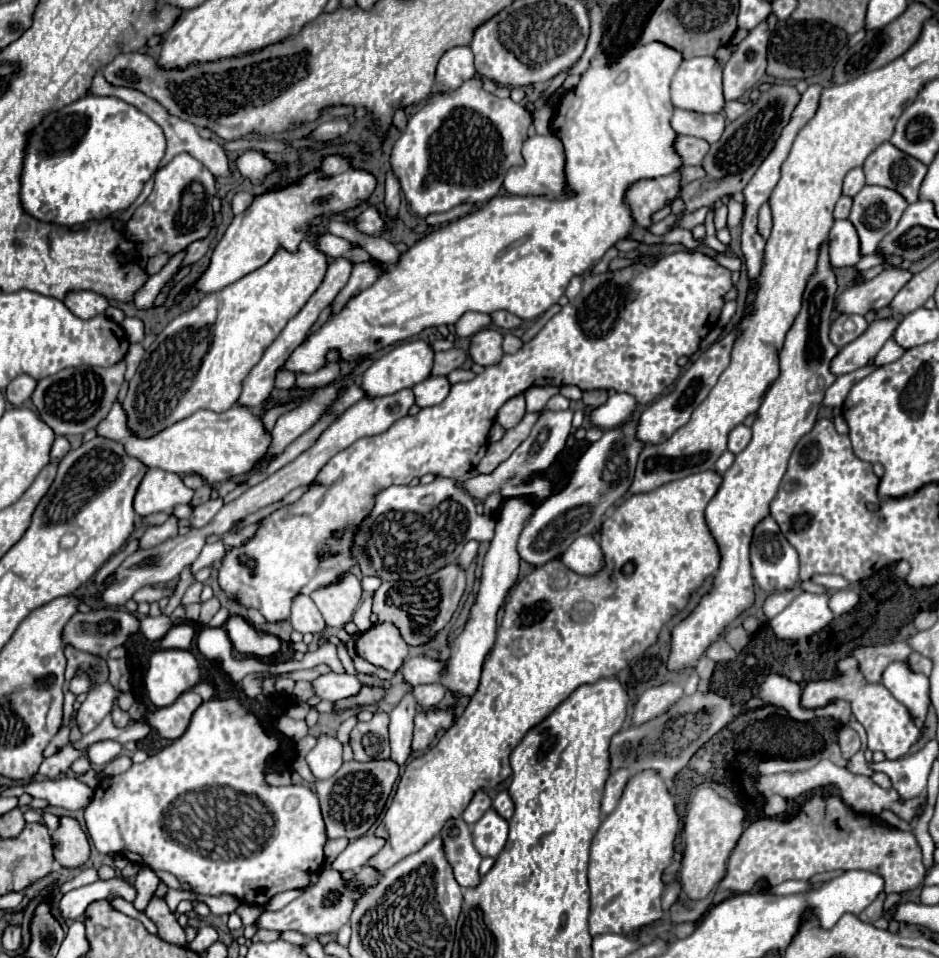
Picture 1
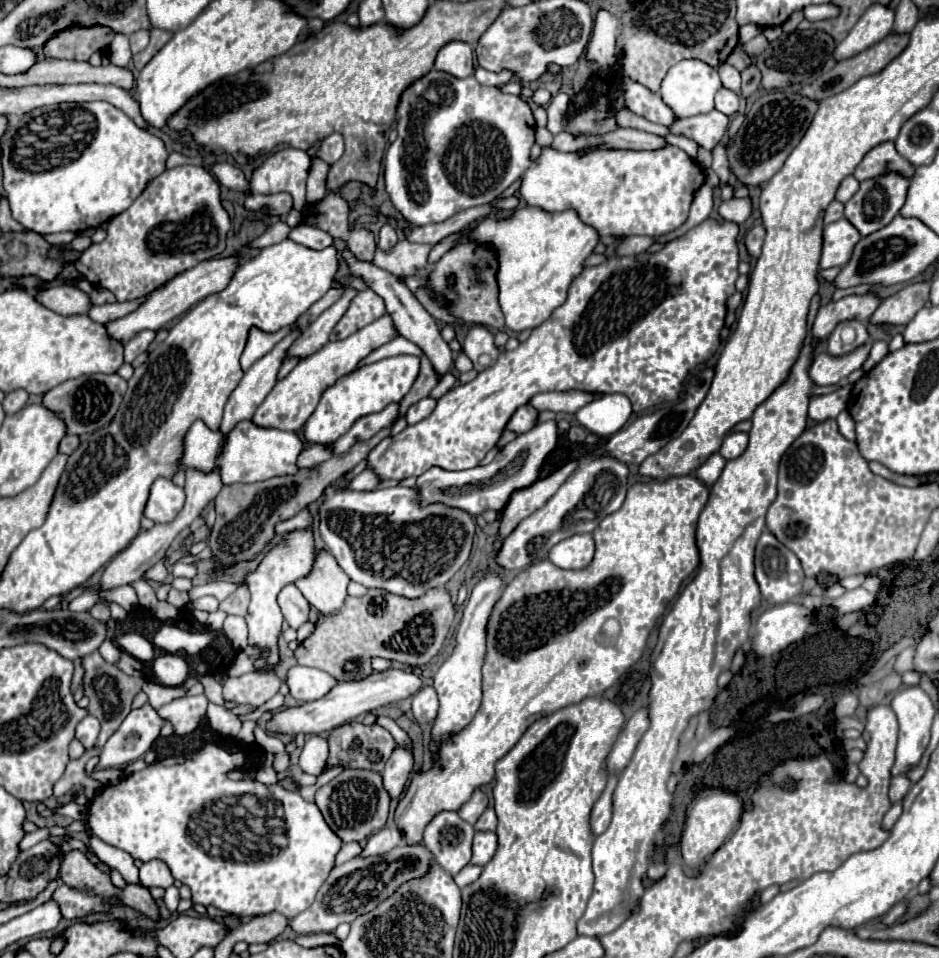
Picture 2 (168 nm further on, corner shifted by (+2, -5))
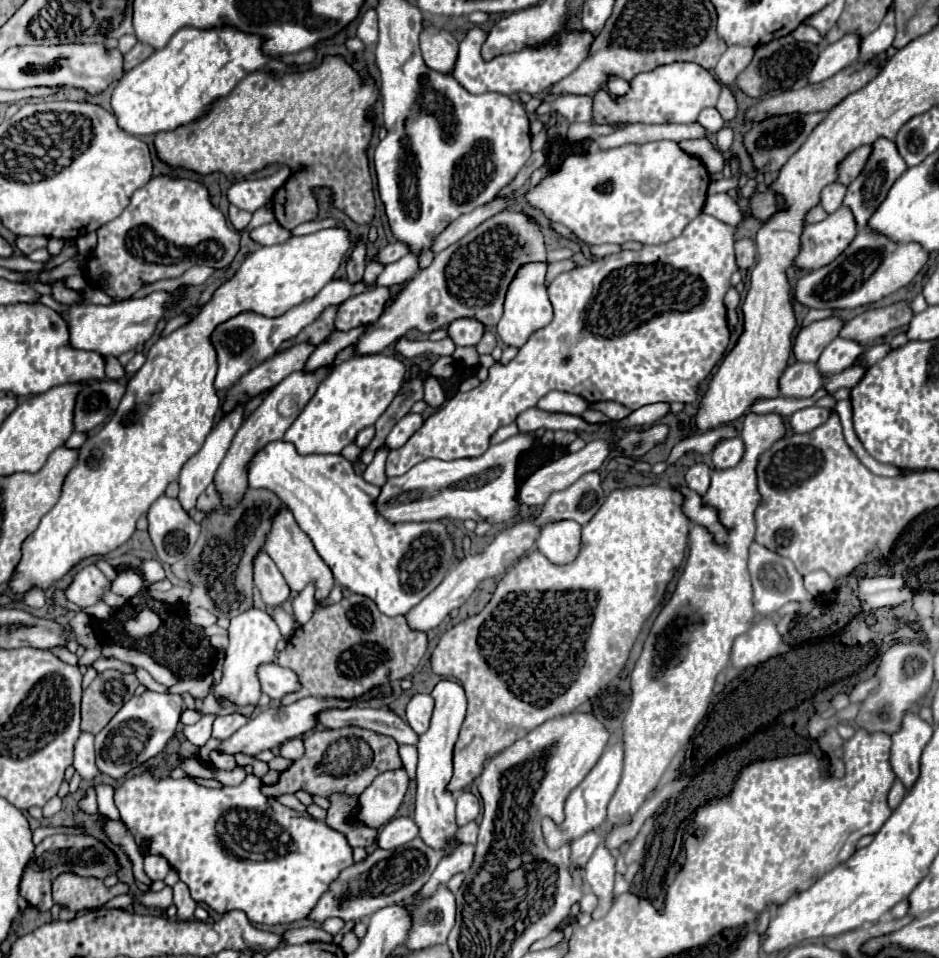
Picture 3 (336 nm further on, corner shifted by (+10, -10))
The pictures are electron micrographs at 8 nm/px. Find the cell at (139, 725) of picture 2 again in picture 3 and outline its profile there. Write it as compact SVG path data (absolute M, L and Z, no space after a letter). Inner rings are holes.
M146 689L142 695L134 695L122 705L122 709L110 719L110 723L96 735L96 765L102 773L122 779L134 767L160 755L168 741L174 737L182 711L182 697L172 693L156 693Z

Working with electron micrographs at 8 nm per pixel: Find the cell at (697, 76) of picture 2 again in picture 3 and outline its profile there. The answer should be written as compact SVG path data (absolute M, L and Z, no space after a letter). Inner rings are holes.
M668 63L654 71L644 71L630 79L630 89L622 97L610 95L606 89L594 93L592 123L596 125L628 125L628 123L694 123L704 107L716 107L720 83L710 71L696 63Z

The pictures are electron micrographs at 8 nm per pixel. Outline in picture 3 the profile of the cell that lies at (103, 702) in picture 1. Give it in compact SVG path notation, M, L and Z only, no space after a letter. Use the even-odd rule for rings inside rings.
M92 733L80 735L74 749L74 769L86 781L92 781L94 777L100 775L100 769L96 767L96 761L94 761L94 735Z

